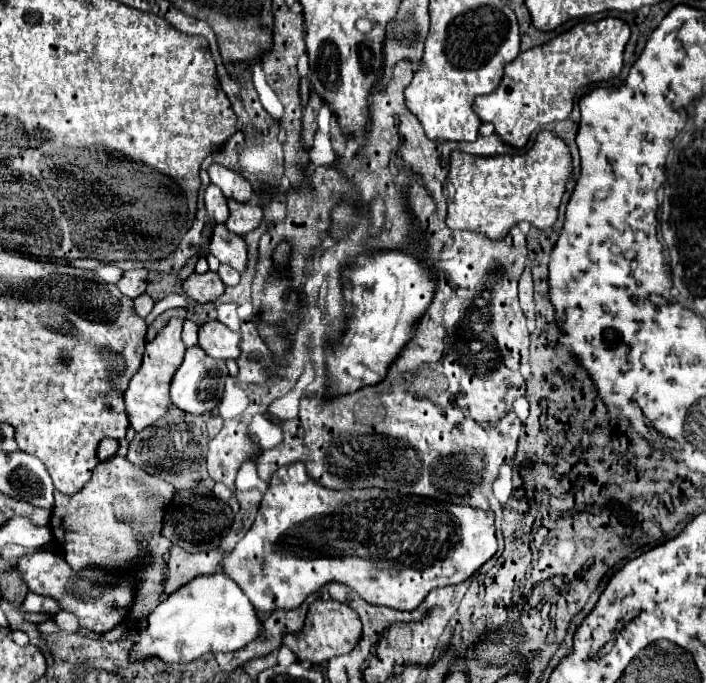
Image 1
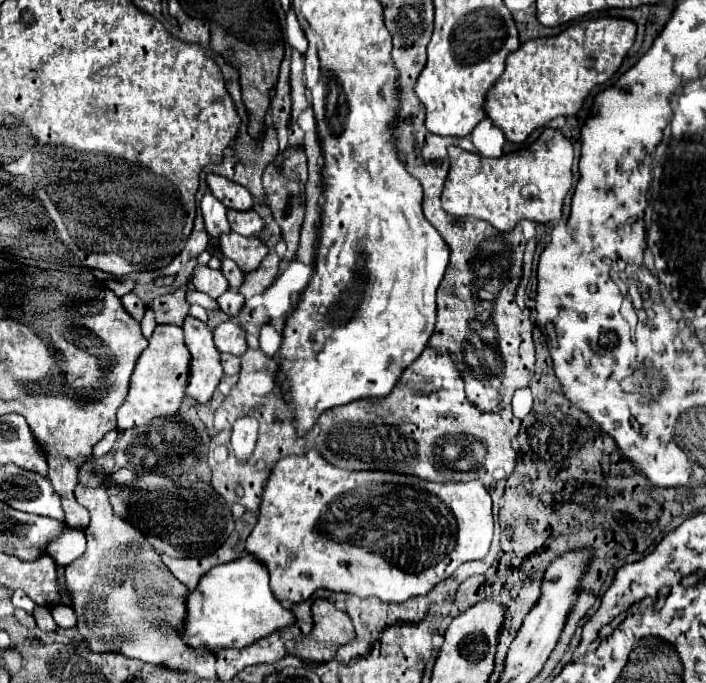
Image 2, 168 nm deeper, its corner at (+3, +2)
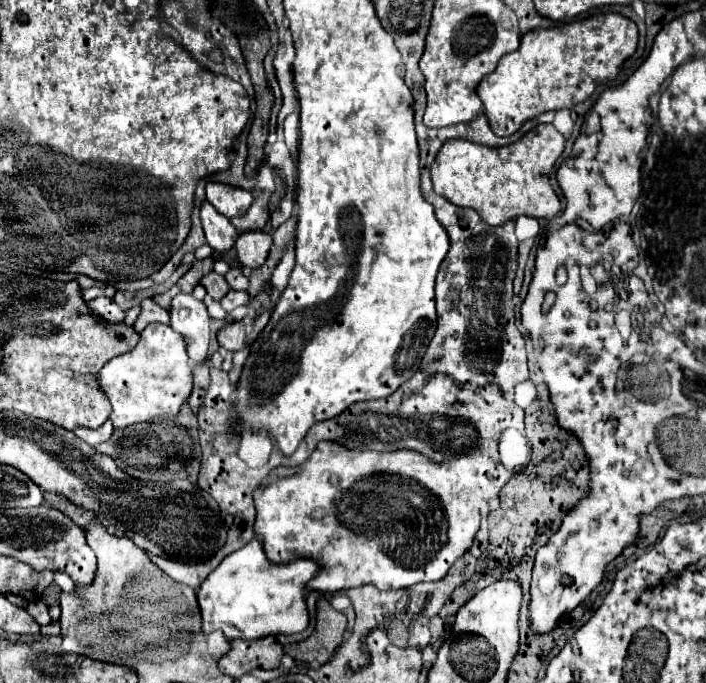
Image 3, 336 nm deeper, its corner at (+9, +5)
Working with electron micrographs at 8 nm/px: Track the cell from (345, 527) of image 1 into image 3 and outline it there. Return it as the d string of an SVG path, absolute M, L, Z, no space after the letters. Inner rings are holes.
M321 441L313 455L301 465L301 467L279 467L271 471L265 481L255 489L255 509L257 509L257 521L255 521L255 533L261 535L265 553L275 563L289 563L293 559L313 559L321 565L321 571L311 579L309 589L315 591L329 591L337 593L351 587L361 585L375 585L381 591L389 589L405 589L421 581L439 581L447 575L449 567L463 557L463 553L471 547L473 535L479 529L479 507L481 497L477 493L477 473L473 465L467 459L453 459L453 461L433 461L417 451L411 449L399 449L399 451L369 451L369 449L351 449L343 443L329 443Z

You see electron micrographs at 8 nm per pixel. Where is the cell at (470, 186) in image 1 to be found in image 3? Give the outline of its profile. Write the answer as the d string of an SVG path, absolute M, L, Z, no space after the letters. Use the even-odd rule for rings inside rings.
M537 125L519 141L503 147L451 139L445 141L431 165L433 189L459 207L475 209L489 225L505 225L521 215L553 219L561 211L561 203L549 185L549 171L563 149L565 137L553 125Z

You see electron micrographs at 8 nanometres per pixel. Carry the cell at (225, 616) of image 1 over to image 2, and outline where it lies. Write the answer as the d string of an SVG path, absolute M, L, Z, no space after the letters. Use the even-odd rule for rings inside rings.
M245 554L235 562L211 568L201 576L197 588L187 594L183 642L191 648L205 646L209 650L243 648L279 628L291 626L293 622L295 616L291 614L291 610L287 610L273 598L265 566L251 558L251 554Z

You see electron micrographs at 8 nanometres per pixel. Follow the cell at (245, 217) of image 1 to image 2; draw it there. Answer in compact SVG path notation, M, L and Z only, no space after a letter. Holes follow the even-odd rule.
M229 210L227 212L231 230L241 236L257 236L265 226L263 218L255 210Z

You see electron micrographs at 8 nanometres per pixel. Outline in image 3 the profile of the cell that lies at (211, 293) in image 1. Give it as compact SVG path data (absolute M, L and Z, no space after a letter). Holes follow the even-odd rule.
M209 273L209 275L205 275L203 279L201 279L201 285L207 289L207 293L213 297L213 299L221 299L221 295L227 295L229 291L231 291L231 287L229 287L229 283L225 281L225 277L223 275L219 275L219 273Z

